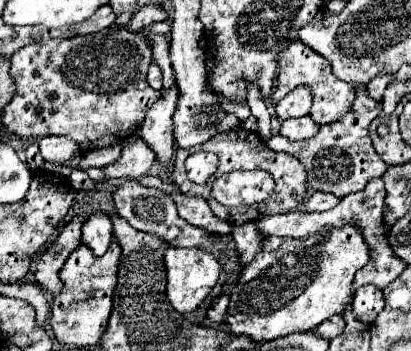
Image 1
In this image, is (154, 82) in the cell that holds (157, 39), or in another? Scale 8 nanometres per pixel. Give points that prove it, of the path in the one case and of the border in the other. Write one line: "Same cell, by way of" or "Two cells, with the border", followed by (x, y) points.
Two cells, with the border (153, 61), (155, 61), (159, 65), (159, 68), (162, 70), (163, 73), (162, 91)

